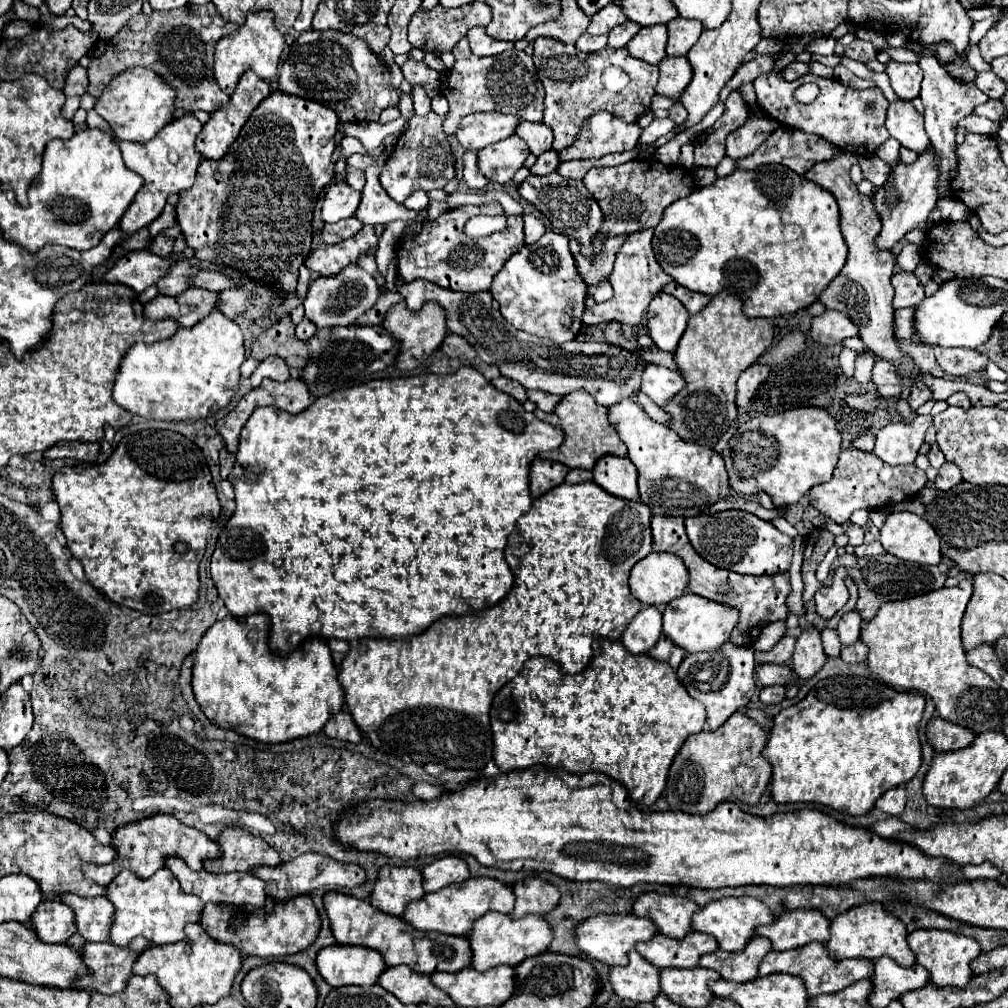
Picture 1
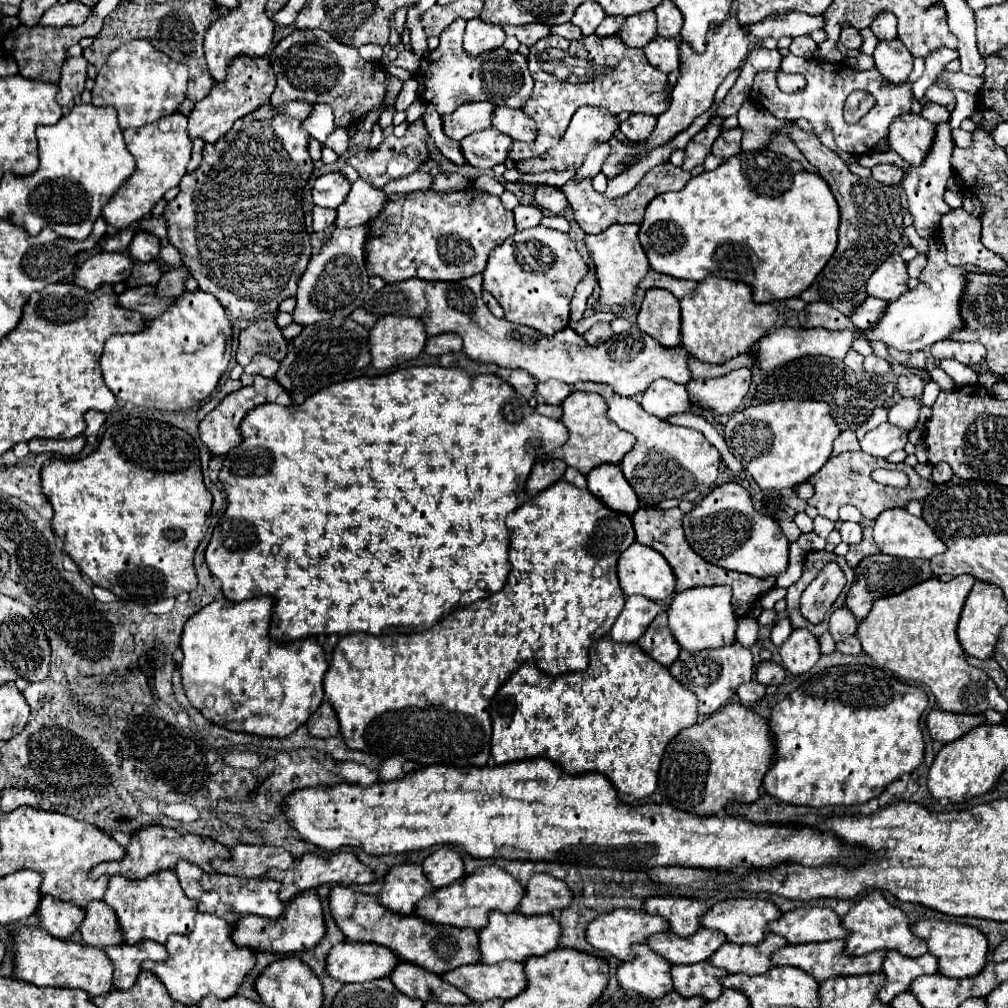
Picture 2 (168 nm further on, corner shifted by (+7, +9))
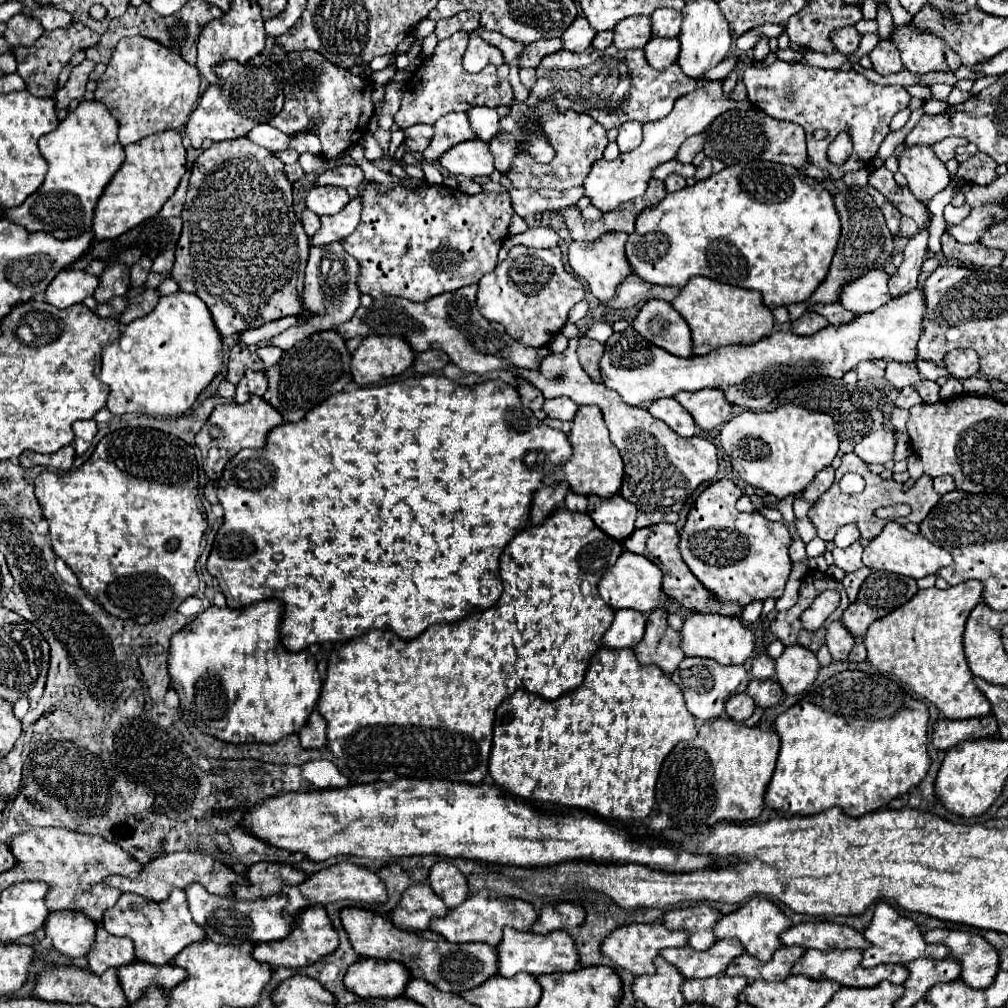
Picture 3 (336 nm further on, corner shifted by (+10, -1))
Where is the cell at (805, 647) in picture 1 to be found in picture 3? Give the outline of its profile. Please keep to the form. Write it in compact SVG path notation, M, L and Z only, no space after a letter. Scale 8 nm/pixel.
M788 646L784 654L776 660L776 680L786 694L806 692L818 676L816 654L804 646Z

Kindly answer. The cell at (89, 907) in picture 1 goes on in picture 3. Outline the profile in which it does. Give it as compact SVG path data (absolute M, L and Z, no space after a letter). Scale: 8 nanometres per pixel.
M102 926L98 928L98 946L94 946L94 954L90 954L88 964L94 974L104 974L108 968L120 968L136 962L134 944L130 938L116 938L108 934Z

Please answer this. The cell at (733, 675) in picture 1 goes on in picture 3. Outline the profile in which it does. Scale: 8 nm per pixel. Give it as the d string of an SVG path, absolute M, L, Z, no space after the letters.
M684 658L684 662L680 662L678 670L670 678L682 690L686 708L698 720L720 718L724 714L724 704L726 704L728 696L744 692L750 682L744 666L722 666L722 664L718 664L714 660L706 660L706 658Z

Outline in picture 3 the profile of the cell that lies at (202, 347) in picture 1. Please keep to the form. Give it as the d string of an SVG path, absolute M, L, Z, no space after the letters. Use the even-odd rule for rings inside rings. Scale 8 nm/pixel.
M182 290L170 296L162 296L150 314L122 326L120 338L102 350L100 380L110 386L106 406L112 414L126 414L126 412L138 412L148 416L184 414L194 406L198 394L212 382L212 378L222 368L222 350L220 350L222 338L218 330L214 330L206 306L200 302L198 296L186 294ZM120 338L130 338L130 346L122 346Z

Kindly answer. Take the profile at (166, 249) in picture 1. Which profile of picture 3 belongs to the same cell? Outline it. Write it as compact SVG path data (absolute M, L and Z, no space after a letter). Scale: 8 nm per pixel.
M150 258L138 260L138 262L130 268L130 288L140 288L140 286L144 286L150 268L152 268L152 260L150 260Z

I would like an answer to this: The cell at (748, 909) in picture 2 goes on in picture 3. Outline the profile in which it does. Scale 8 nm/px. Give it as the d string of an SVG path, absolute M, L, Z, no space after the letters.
M752 898L742 908L738 908L736 912L722 916L718 920L718 924L714 926L714 934L720 940L722 938L738 938L750 956L756 956L762 962L768 962L774 956L774 952L782 946L780 944L780 934L784 930L788 930L790 926L792 926L792 920L772 900Z

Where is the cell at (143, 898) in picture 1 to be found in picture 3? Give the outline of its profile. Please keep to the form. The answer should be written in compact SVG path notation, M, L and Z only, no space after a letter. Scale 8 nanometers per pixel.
M174 890L166 902L150 902L138 894L122 894L120 900L104 912L102 926L114 936L130 938L134 942L138 960L154 966L172 964L174 956L184 950L184 946L202 942L206 938L204 930L192 920L184 890Z

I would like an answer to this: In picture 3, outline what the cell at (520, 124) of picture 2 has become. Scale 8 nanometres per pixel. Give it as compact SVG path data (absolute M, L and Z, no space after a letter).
M474 106L474 110L468 110L468 122L474 128L476 136L484 142L488 142L498 132L498 114L492 108L486 106Z

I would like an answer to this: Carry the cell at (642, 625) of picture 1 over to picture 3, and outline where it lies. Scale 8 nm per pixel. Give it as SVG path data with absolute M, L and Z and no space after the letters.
M618 610L612 626L602 638L602 644L608 648L634 648L644 634L646 616L636 610Z

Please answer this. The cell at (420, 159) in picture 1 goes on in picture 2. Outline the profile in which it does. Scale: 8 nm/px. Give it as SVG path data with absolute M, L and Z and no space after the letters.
M419 118L419 120L415 120L415 122L409 124L407 134L403 138L397 138L397 136L389 134L373 154L365 154L365 150L363 150L363 152L351 156L347 162L359 172L359 176L363 180L367 180L369 184L373 184L375 188L383 188L391 180L397 180L401 176L417 172L429 160L427 138L429 138L429 134L427 134L425 122L423 122L423 118Z

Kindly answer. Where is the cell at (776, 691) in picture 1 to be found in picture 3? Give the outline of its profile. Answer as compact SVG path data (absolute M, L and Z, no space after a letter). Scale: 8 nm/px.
M736 694L734 698L730 698L726 702L726 714L728 714L728 718L734 720L734 722L738 722L738 724L744 722L744 720L748 720L752 716L754 708L756 708L754 700L748 698L748 694Z

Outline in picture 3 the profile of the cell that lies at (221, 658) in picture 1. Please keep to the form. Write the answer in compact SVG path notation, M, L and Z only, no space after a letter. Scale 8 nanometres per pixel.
M262 600L244 608L206 608L194 618L188 628L176 632L170 640L168 672L176 694L180 696L180 712L186 722L218 740L232 744L246 742L276 742L286 734L298 732L310 712L316 708L322 678L316 660L310 652L290 652L279 640L279 626L284 614L284 602Z

